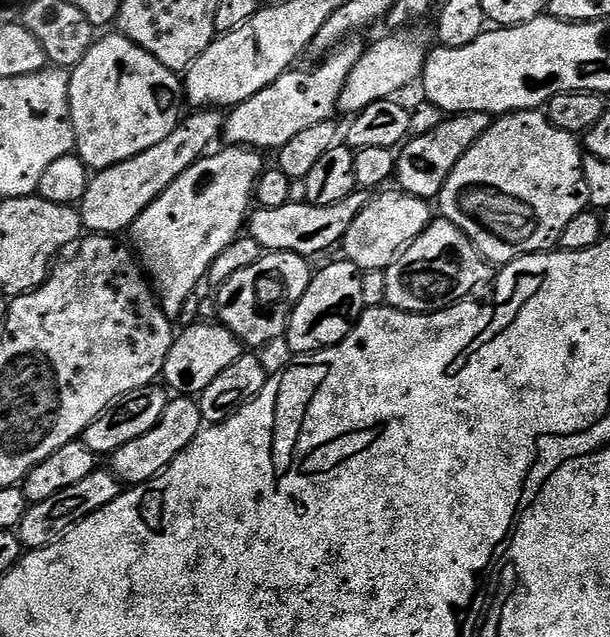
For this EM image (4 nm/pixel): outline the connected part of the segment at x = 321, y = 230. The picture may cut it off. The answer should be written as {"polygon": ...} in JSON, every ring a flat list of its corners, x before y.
{"polygon":[[364,190,351,192,342,202,334,202,334,206,314,206,313,204,287,204,273,208,257,207,246,221,246,232,262,246,265,252,289,252,305,258,313,258,319,252,328,252,343,241,346,230,350,230,350,222,362,214,370,199]]}

